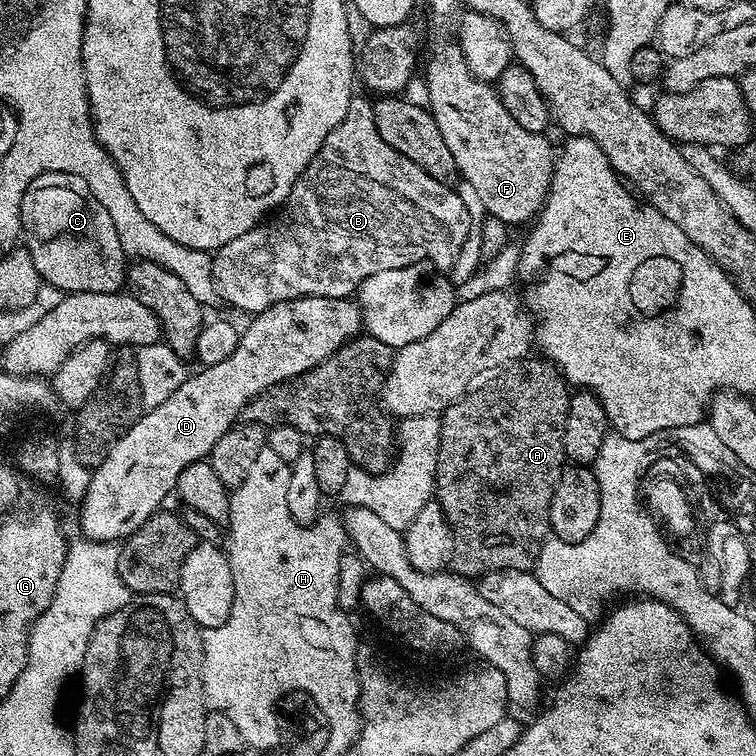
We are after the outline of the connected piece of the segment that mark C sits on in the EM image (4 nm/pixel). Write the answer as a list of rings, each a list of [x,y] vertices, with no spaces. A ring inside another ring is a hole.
[[[47,172],[34,178],[20,207],[20,226],[26,240],[28,236],[26,247],[34,262],[34,270],[38,270],[43,283],[54,286],[60,293],[118,292],[125,287],[126,257],[120,232],[114,226],[114,218],[110,218],[106,206],[102,206],[102,202],[90,194],[90,186],[82,182],[78,174]]]

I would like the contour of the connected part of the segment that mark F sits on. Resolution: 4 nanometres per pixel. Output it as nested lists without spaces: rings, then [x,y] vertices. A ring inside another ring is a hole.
[[[454,42],[452,52],[440,52],[436,60],[427,57],[426,62],[432,66],[432,72],[425,68],[422,72],[422,79],[429,88],[427,107],[438,122],[438,130],[442,130],[442,138],[446,138],[446,146],[450,149],[450,154],[454,154],[457,173],[475,187],[476,193],[482,198],[487,215],[494,216],[509,226],[524,223],[527,225],[540,215],[544,202],[548,199],[548,192],[552,188],[554,167],[552,144],[547,140],[549,138],[547,135],[522,130],[522,126],[518,126],[518,122],[510,118],[510,110],[502,106],[500,96],[491,83],[479,80],[478,77],[468,80],[471,71],[469,69],[464,72],[467,62],[461,49],[456,52],[459,47],[459,44]]]

